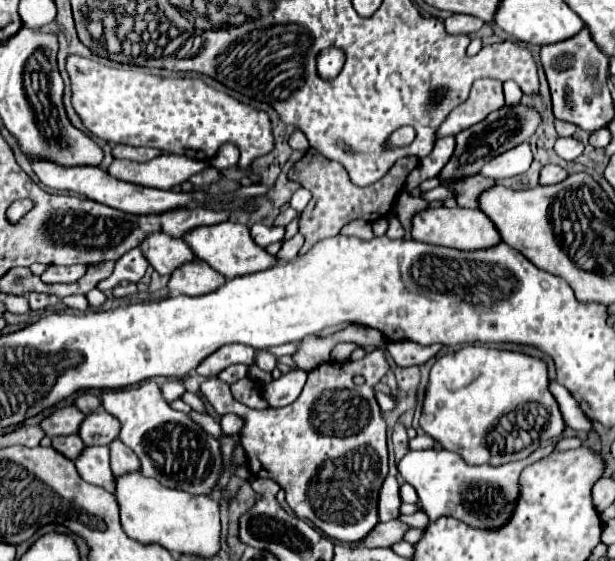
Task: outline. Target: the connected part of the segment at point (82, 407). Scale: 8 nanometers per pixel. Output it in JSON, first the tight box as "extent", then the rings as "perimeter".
{"extent":[74,392,102,414],"perimeter":[[[84,392],[84,394],[80,394],[78,400],[76,400],[74,404],[76,404],[78,410],[84,412],[84,414],[92,414],[92,412],[96,412],[96,410],[102,406],[100,398],[98,398],[96,394],[92,394],[92,392]]]}

